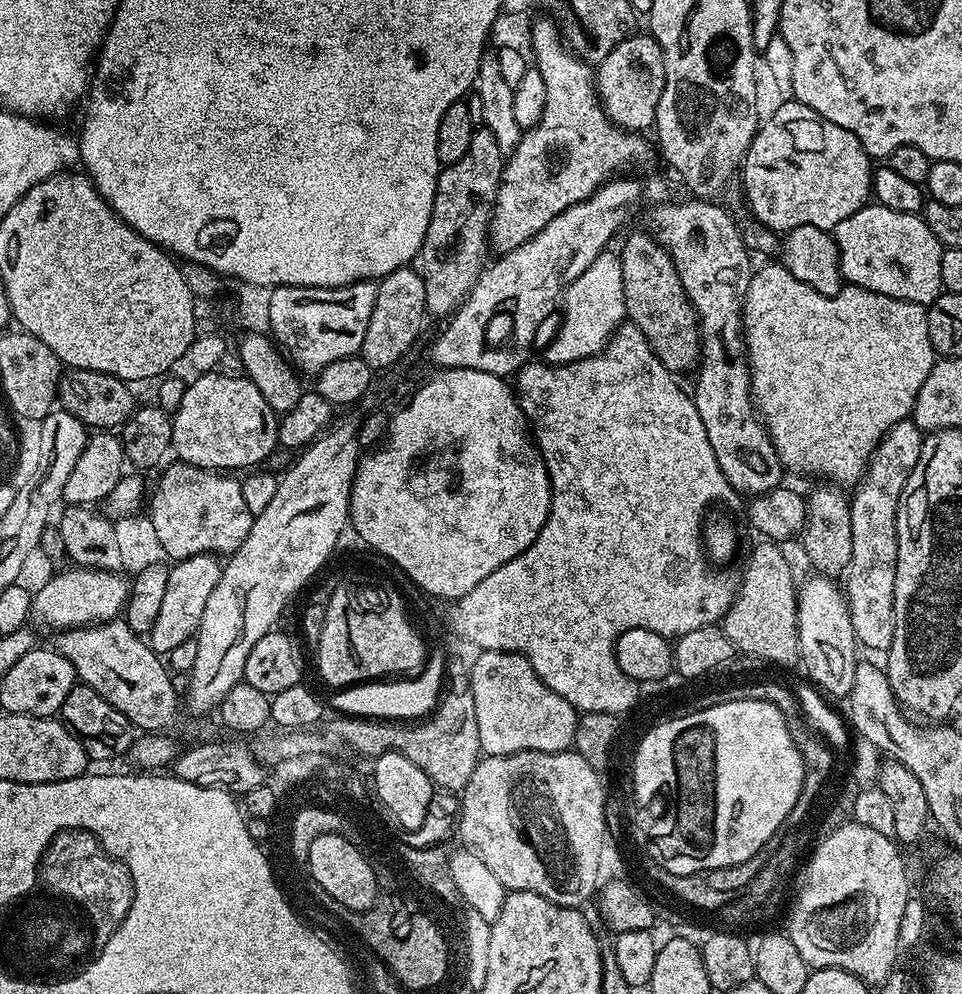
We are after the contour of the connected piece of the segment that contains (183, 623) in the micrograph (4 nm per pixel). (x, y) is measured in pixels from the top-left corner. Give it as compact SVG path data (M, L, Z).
M215 555L191 556L185 560L177 560L169 567L166 595L162 598L162 606L158 609L152 631L146 639L155 652L166 654L179 646L181 642L193 639L200 631L202 610L206 610L206 601L210 599L210 590L218 586L222 564Z

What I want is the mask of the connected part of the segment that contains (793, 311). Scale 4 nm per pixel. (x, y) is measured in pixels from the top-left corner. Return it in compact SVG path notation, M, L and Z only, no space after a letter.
M768 262L765 268L757 267L752 273L752 281L746 290L744 299L744 349L748 352L748 373L752 383L752 402L770 438L774 442L774 450L778 454L780 463L789 473L801 472L804 476L821 476L821 481L831 482L836 486L859 485L864 478L874 450L883 438L898 422L909 419L912 407L918 398L918 390L922 390L922 382L926 382L926 374L936 365L938 359L930 342L928 329L928 314L923 304L906 302L898 298L890 298L886 294L871 292L865 288L844 286L833 297L822 294L794 278L790 270L784 268L780 262Z

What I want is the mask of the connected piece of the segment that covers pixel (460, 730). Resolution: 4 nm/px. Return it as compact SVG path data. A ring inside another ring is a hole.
M449 667L446 672L446 691L431 711L430 718L419 722L388 722L379 728L379 723L367 718L348 718L340 728L340 736L356 752L375 758L386 751L405 755L426 772L437 789L463 793L474 766L482 758L478 738L478 714L474 714L474 690L469 669Z

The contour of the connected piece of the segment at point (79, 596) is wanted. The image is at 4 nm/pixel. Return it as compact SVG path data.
M68 566L65 572L50 577L40 589L35 589L31 619L55 630L85 628L87 624L115 620L123 613L124 605L128 602L129 587L129 577L124 577L120 572Z

